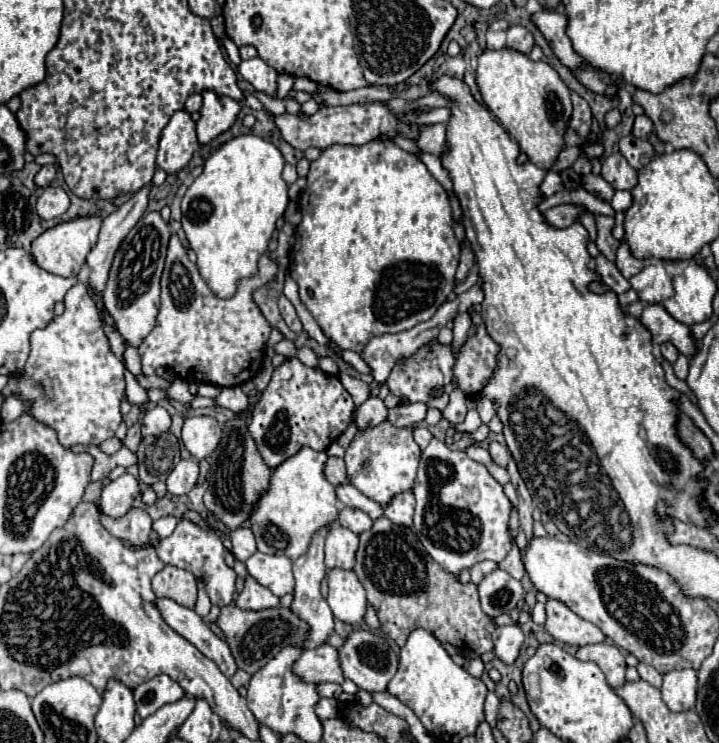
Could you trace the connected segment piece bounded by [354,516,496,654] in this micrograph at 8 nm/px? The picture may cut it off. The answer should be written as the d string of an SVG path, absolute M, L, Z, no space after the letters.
M386 516L374 520L374 526L360 534L354 574L380 618L382 632L400 648L416 628L428 630L440 642L470 648L478 654L494 648L490 636L496 630L496 624L482 612L476 586L472 582L460 584L452 574L444 574L410 528L396 526Z

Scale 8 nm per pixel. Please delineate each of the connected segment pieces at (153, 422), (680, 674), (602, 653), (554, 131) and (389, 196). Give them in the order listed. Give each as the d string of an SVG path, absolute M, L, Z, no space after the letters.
M156 406L156 408L148 410L142 418L142 436L144 438L146 436L160 436L170 430L170 424L172 424L170 414L164 408Z
M672 670L664 674L662 700L672 712L694 710L696 704L696 670Z
M602 642L602 644L592 644L592 646L582 646L578 648L576 658L598 664L598 668L606 674L606 680L612 688L620 688L626 682L624 654L614 644Z
M502 48L480 54L476 80L486 108L512 134L528 160L542 170L552 168L564 150L564 134L572 116L570 88L560 80L558 72L546 62L532 62L516 50Z
M372 140L362 146L346 146L346 144L334 144L322 152L318 160L310 164L308 172L308 186L302 194L302 222L296 228L296 238L300 242L298 256L294 256L292 264L292 278L298 284L298 294L302 304L308 308L308 312L314 316L322 332L340 348L340 350L354 350L362 354L366 342L374 336L382 334L398 334L404 330L414 328L416 324L430 320L434 312L446 302L448 294L454 288L456 282L456 268L460 260L460 244L452 230L452 210L446 190L432 178L432 174L426 170L426 166L410 152L398 148L390 140Z

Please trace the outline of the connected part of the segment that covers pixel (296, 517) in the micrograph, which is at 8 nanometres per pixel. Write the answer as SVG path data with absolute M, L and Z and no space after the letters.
M308 446L300 454L282 462L270 478L270 490L260 498L256 510L250 514L252 532L258 550L264 554L280 554L290 560L308 552L312 536L338 520L338 498L334 486L324 478L326 452L316 452Z

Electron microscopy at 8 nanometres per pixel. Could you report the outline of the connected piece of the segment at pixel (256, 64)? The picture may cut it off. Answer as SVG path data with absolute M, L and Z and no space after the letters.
M262 58L244 60L244 62L238 66L238 72L240 72L242 78L244 78L246 82L250 82L258 92L264 92L264 94L268 94L268 96L276 96L276 90L278 90L278 84L276 84L278 72L272 70Z

